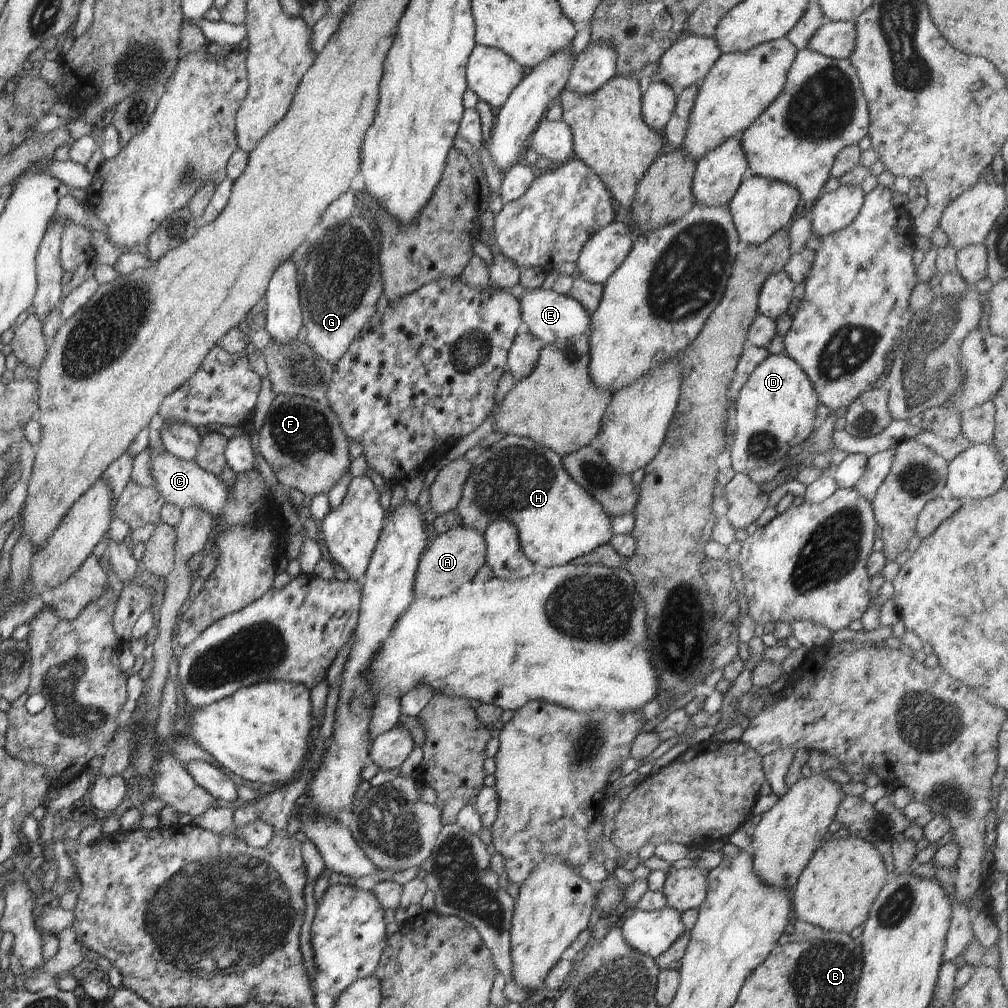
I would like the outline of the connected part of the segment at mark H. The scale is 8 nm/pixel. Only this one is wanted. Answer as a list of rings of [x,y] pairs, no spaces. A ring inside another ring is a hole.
[[[506,435],[479,454],[471,462],[464,494],[474,496],[473,502],[488,514],[490,522],[502,522],[504,518],[513,523],[522,552],[535,565],[541,564],[548,568],[568,564],[575,558],[605,545],[614,535],[610,517],[605,513],[603,506],[564,470],[561,456],[526,437]]]

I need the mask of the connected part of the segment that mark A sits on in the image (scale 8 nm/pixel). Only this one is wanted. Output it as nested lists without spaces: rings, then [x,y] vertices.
[[[467,526],[454,527],[440,533],[432,545],[424,550],[419,560],[414,584],[414,600],[424,598],[439,599],[456,592],[463,584],[473,580],[474,575],[485,565],[486,547],[484,535]]]

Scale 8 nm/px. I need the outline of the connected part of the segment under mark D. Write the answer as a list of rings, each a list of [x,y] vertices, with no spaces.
[[[786,354],[768,355],[740,389],[736,403],[736,430],[730,445],[736,473],[768,468],[783,460],[794,446],[810,439],[816,429],[816,391],[806,373]]]

